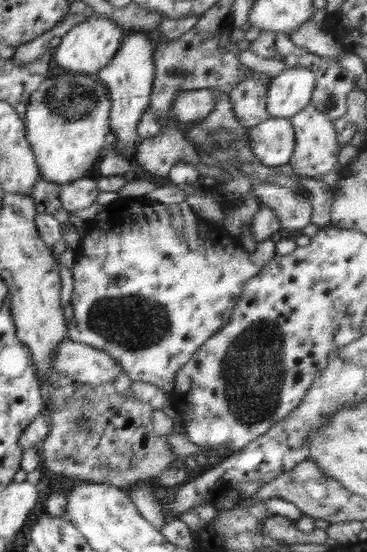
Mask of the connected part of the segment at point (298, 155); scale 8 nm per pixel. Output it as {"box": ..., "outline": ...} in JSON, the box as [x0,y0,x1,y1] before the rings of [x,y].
{"box":[289,104,340,180],"outline":[[[309,104],[303,110],[297,112],[290,118],[294,129],[296,144],[293,148],[293,156],[289,158],[289,165],[295,173],[321,180],[330,170],[339,169],[337,157],[340,147],[337,145],[337,137],[333,121]]]}

